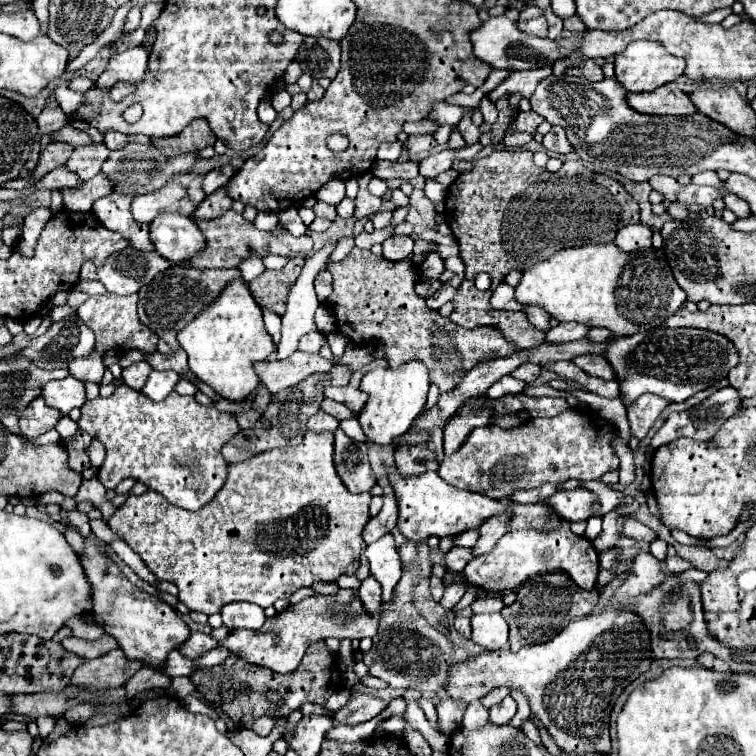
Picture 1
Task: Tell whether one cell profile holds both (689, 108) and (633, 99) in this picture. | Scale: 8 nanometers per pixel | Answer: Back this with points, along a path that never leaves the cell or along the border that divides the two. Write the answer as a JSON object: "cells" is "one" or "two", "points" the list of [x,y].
{"cells":"one","points":[[677,103]]}

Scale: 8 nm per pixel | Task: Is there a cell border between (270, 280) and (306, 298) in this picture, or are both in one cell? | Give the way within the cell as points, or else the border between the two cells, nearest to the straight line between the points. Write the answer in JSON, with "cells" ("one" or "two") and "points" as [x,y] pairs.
{"cells":"two","points":[[281,317],[282,314],[286,311],[286,302],[290,288],[296,283],[296,280],[300,277],[302,268],[304,267],[305,256]]}

